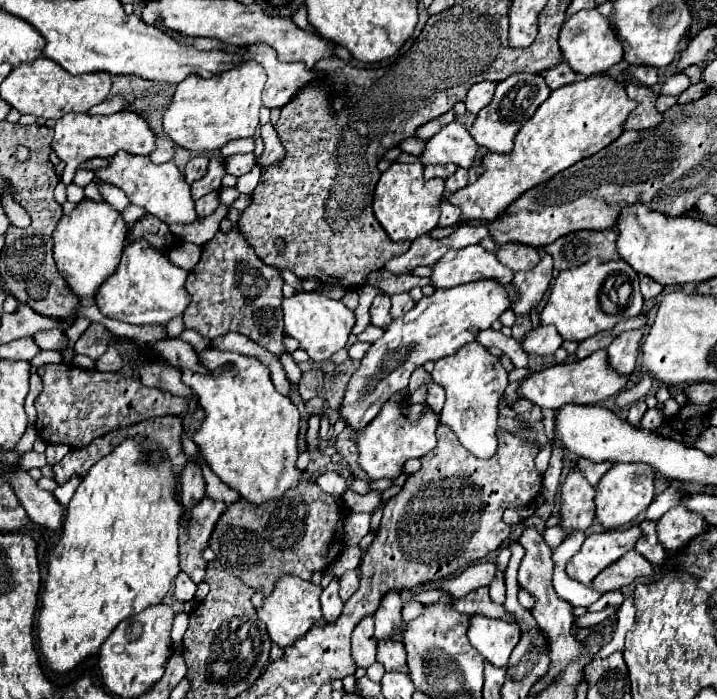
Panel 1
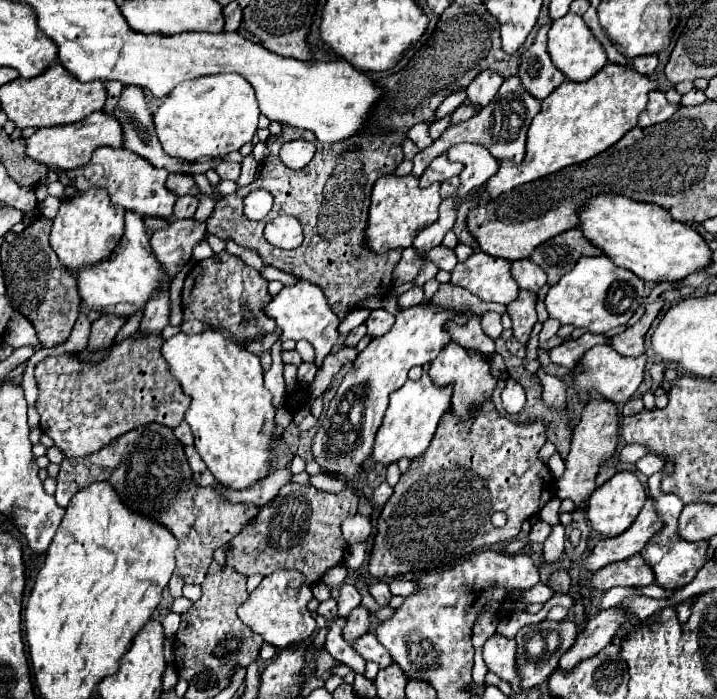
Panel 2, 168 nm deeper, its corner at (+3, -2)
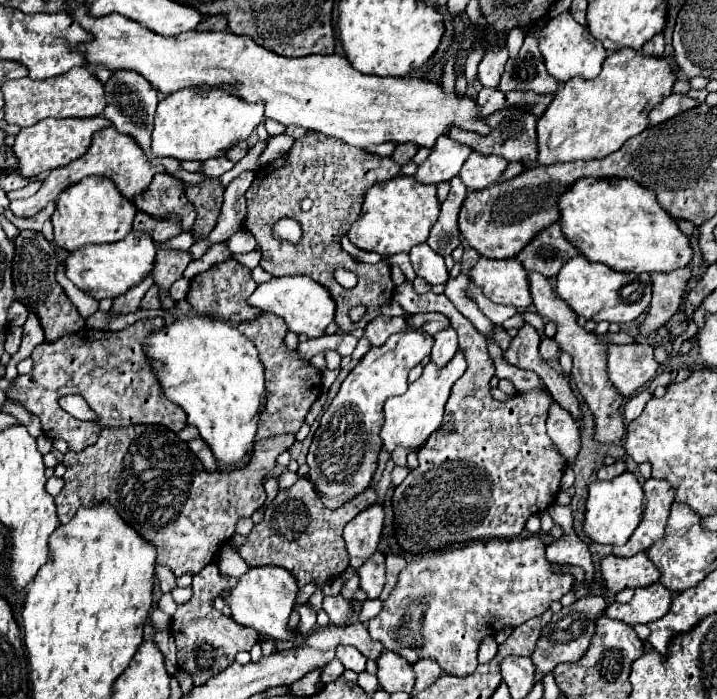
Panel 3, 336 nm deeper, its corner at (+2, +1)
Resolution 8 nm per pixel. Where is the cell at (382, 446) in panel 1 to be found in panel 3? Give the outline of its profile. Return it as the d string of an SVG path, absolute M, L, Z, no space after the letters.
M458 351L458 357L454 357L454 361L450 361L450 365L446 365L446 369L436 369L434 363L428 363L424 367L424 373L420 375L420 379L410 383L408 391L404 395L390 397L384 403L384 419L386 421L380 431L382 449L392 453L396 447L414 449L414 447L424 445L426 439L440 427L442 415L444 415L444 403L450 395L452 385L464 375L464 371L466 371L466 361L464 361L462 353Z

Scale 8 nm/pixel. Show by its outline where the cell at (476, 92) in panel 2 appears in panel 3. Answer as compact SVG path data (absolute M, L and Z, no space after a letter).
M490 49L490 53L484 55L484 59L478 65L478 81L484 87L498 87L500 75L504 71L504 65L508 61L508 49Z

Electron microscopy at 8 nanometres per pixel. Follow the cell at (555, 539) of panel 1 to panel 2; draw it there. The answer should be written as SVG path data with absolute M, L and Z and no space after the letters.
M647 496L647 502L643 506L643 512L639 514L639 518L635 520L635 524L623 532L617 538L605 538L599 540L597 546L593 548L591 556L585 560L585 566L595 572L611 562L619 562L619 560L627 560L635 554L639 554L643 550L643 546L663 528L655 508L653 508L653 498Z

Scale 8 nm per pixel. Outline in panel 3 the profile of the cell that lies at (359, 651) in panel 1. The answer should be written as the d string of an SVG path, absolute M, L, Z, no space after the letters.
M334 595L334 597L326 597L322 603L322 609L328 613L330 623L336 627L346 627L352 623L354 619L354 607L350 601L346 601L342 595Z

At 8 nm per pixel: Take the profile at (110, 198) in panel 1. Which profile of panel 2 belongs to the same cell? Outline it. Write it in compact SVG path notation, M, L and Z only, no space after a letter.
M135 212L125 214L125 234L117 248L111 252L111 256L77 272L77 288L83 304L91 310L101 310L119 316L131 316L137 310L145 308L153 290L163 286L165 282L167 276L163 274L161 264L151 252L149 230L145 228L143 218Z

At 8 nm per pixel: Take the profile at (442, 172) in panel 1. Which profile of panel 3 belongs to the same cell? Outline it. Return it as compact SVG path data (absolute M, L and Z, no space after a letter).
M448 135L438 137L430 157L424 163L420 163L416 179L424 185L450 181L452 177L456 177L460 173L460 169L470 153L472 153L472 149L468 145L460 145L460 143L452 141Z

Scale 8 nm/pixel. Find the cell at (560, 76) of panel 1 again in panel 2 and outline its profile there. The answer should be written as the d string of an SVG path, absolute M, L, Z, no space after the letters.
M541 26L537 30L533 44L521 54L517 72L521 86L537 100L545 100L565 80L547 54L547 30L549 26Z

